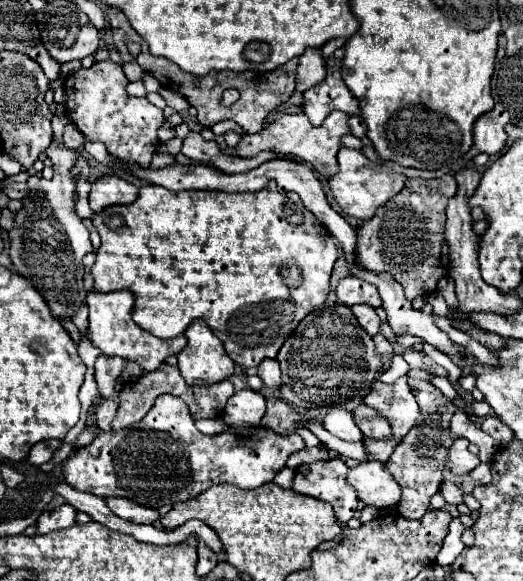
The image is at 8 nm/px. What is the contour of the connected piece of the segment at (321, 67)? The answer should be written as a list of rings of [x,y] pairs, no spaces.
[[[307,49],[299,57],[297,67],[297,91],[303,93],[311,89],[313,85],[321,83],[325,77],[325,59],[321,55],[321,49]]]

